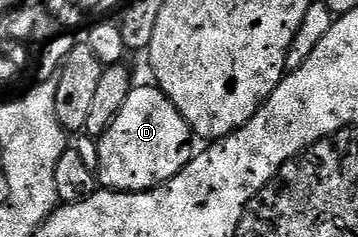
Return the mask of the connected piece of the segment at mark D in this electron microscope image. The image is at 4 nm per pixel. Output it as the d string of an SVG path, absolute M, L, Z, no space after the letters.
M156 86L131 87L120 114L97 141L96 175L103 189L115 192L145 192L167 184L190 163L192 133L188 122Z

